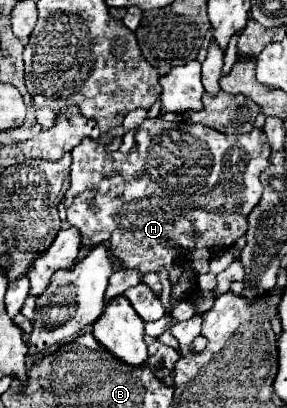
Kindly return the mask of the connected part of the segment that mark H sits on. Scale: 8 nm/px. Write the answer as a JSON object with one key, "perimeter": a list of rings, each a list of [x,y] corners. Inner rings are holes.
{"perimeter":[[[147,118],[137,134],[137,152],[129,152],[129,154],[121,154],[121,152],[107,152],[107,146],[117,138],[123,136],[123,126],[115,126],[113,130],[109,130],[109,134],[101,134],[99,140],[91,140],[91,138],[83,138],[83,142],[79,146],[73,148],[73,164],[71,164],[71,188],[67,190],[63,204],[67,210],[67,224],[75,226],[81,230],[81,244],[83,246],[95,246],[95,244],[105,244],[113,256],[117,256],[125,268],[139,268],[141,274],[145,272],[159,272],[161,268],[169,270],[171,282],[175,282],[179,278],[179,264],[177,260],[187,260],[191,264],[191,268],[197,274],[205,274],[209,272],[209,258],[211,254],[225,250],[229,246],[235,244],[235,240],[247,232],[247,216],[253,210],[253,206],[257,206],[257,200],[261,200],[263,194],[263,186],[261,186],[261,172],[265,168],[269,168],[269,144],[265,138],[265,132],[261,128],[253,128],[249,134],[221,134],[217,130],[209,130],[207,126],[199,126],[199,124],[187,124],[181,122],[177,126],[169,126],[169,122],[161,120],[161,118]]]}

